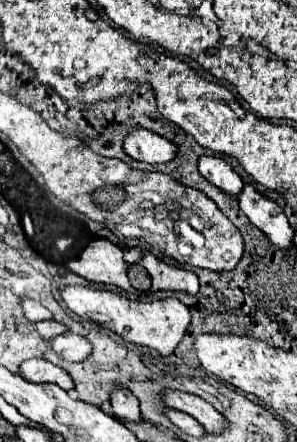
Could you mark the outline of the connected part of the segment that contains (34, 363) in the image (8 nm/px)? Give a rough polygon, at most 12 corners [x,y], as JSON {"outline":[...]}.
{"outline":[[46,359],[24,361],[22,377],[34,383],[74,387],[68,371]]}

